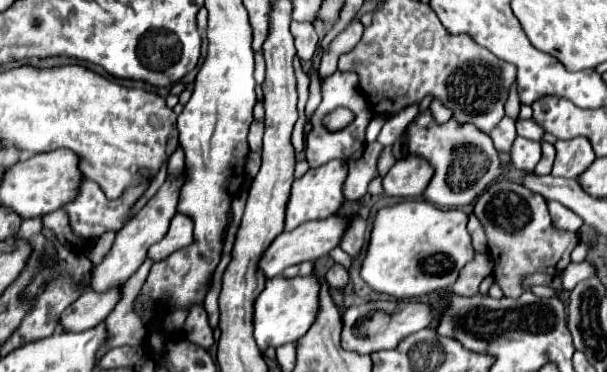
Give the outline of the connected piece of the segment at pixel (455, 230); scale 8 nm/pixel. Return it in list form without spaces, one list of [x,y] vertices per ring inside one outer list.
[[[402,201],[378,211],[370,247],[362,259],[362,279],[378,293],[398,299],[420,297],[436,289],[448,289],[460,277],[460,269],[476,255],[466,229],[468,215],[462,209],[438,209],[428,201]]]

